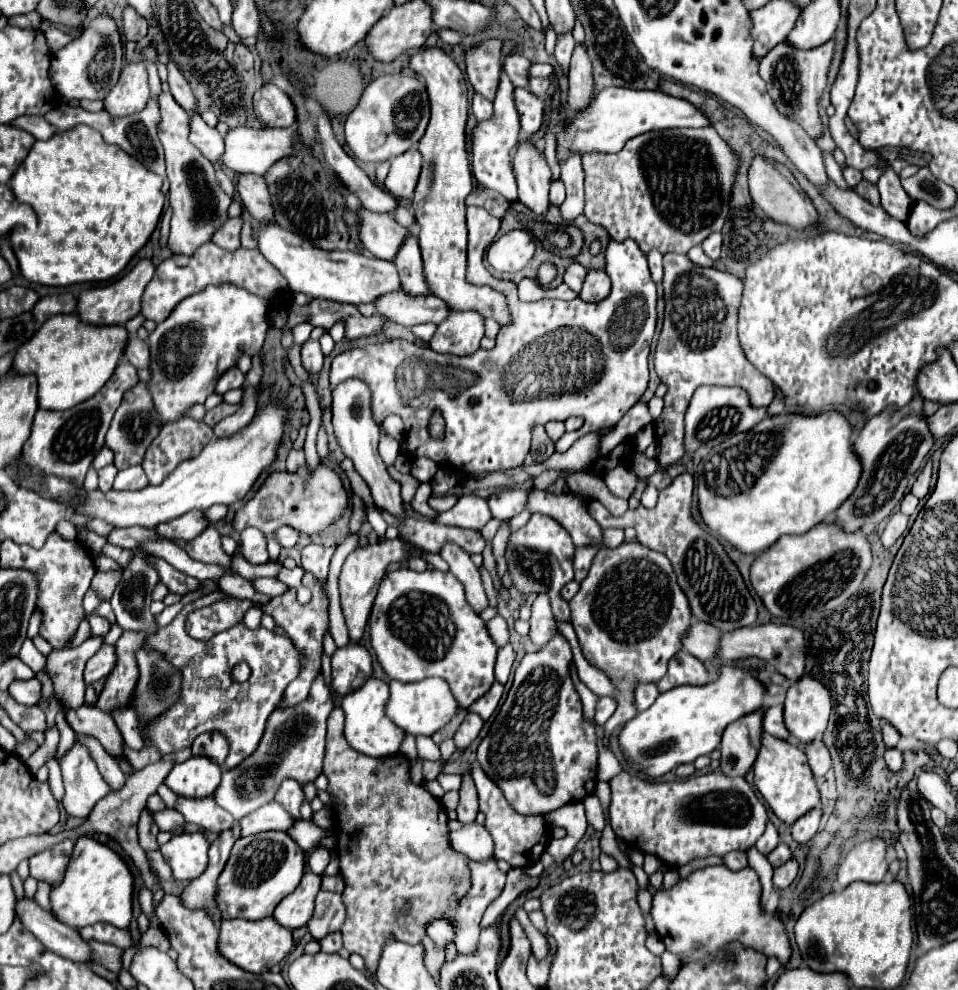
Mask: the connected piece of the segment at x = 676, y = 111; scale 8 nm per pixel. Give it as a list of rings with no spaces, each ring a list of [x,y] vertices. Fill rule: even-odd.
[[[605,88],[597,94],[597,98],[591,102],[591,106],[579,114],[573,116],[571,122],[557,134],[557,158],[563,160],[569,154],[585,154],[585,152],[619,152],[627,140],[633,136],[651,132],[651,130],[665,130],[665,128],[703,128],[709,126],[703,112],[699,112],[691,102],[679,100],[675,96],[667,96],[659,90],[631,90],[631,88]]]

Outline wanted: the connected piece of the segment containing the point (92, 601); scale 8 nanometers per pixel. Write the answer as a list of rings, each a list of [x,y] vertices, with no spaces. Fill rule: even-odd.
[[[87,590],[87,594],[85,594],[85,598],[83,598],[83,608],[85,608],[85,614],[89,616],[99,604],[101,604],[103,600],[99,600],[99,596],[97,596],[97,592],[95,590]]]

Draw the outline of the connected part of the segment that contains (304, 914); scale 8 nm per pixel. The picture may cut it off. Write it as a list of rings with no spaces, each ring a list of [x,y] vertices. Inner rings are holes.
[[[305,872],[299,888],[275,908],[273,918],[289,930],[305,926],[313,914],[313,902],[319,888],[321,888],[321,876]]]

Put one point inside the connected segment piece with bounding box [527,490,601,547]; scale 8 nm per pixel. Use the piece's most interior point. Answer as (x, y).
(569, 512)

